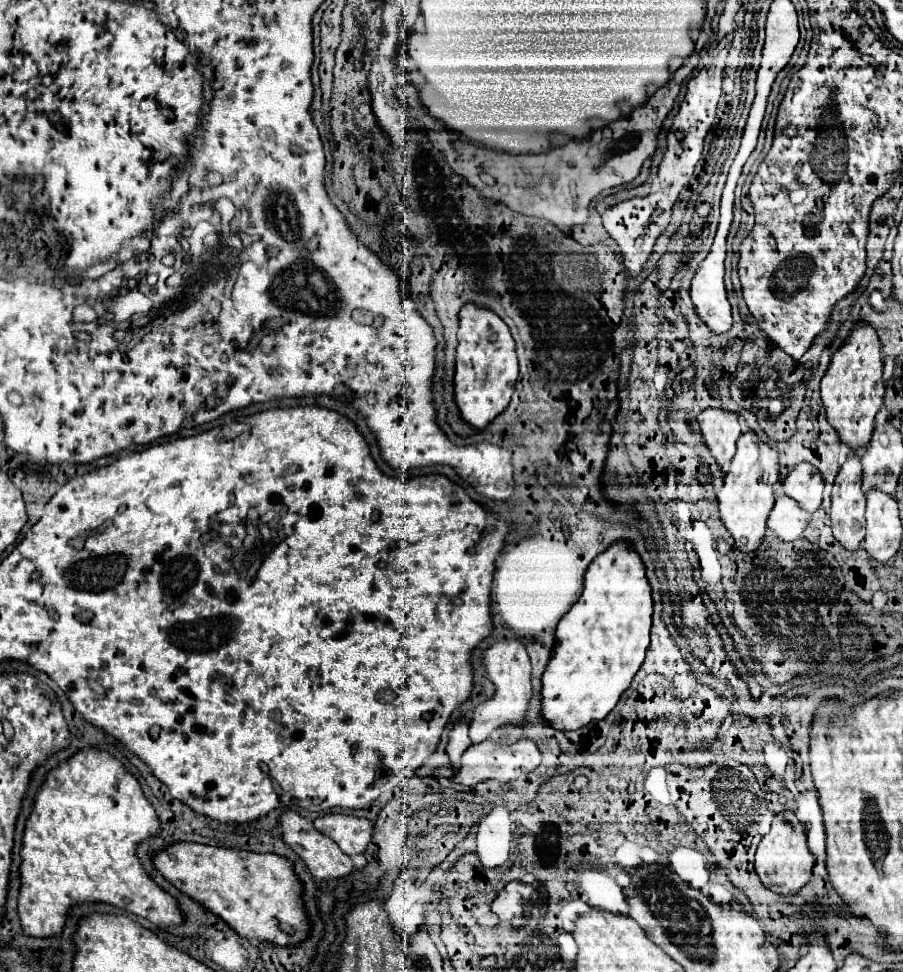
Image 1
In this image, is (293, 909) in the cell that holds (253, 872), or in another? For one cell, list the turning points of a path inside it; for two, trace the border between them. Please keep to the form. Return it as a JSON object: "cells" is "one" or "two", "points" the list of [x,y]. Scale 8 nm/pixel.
{"cells":"one","points":[[287,901]]}

